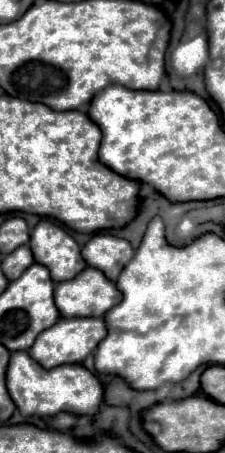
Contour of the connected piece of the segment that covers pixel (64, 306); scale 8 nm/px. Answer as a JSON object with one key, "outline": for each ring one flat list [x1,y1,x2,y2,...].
{"outline":[[84,268,80,276,60,282,54,288,56,308,62,318,76,316,104,316,114,304,118,304,122,294,116,284,110,282,100,270]]}

